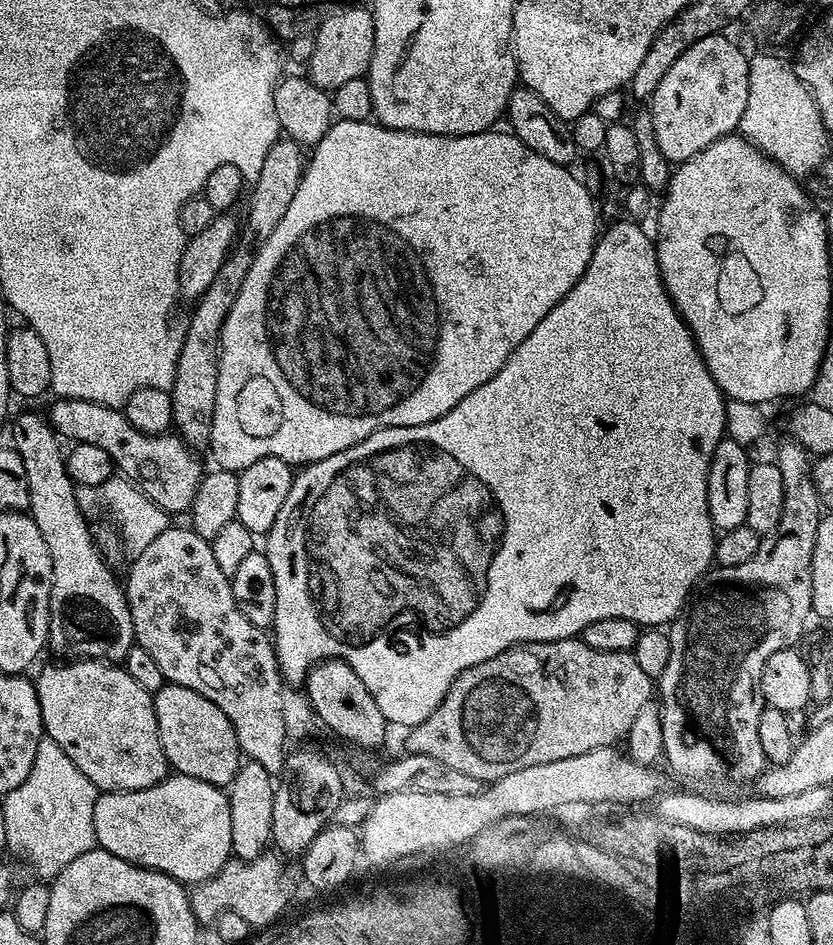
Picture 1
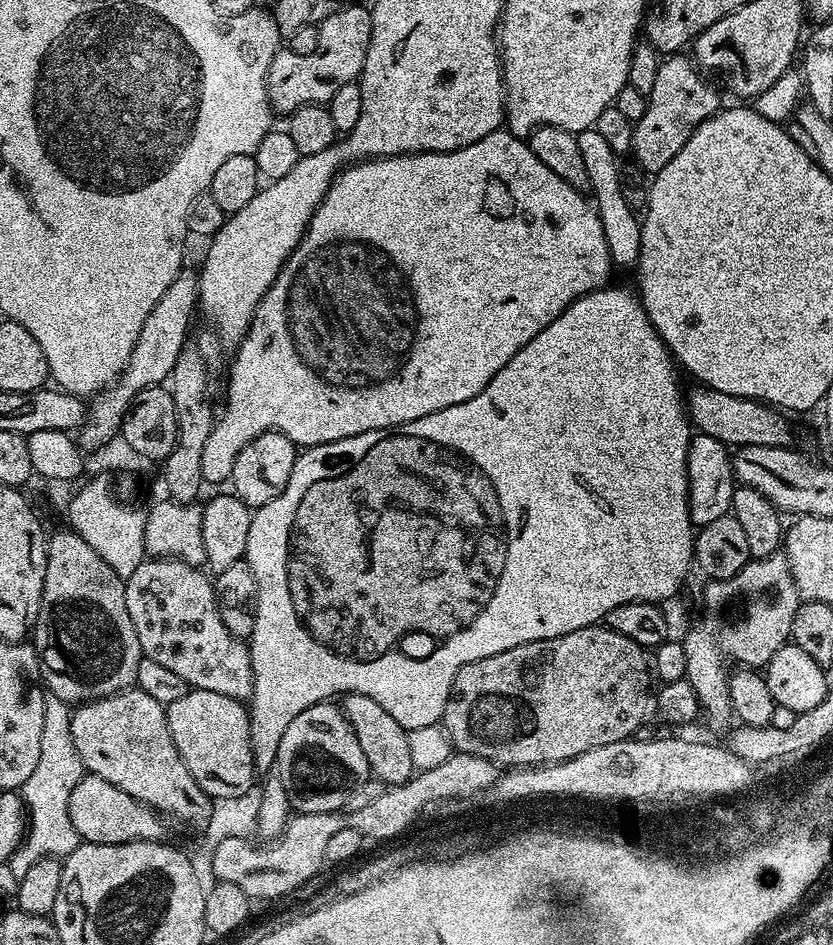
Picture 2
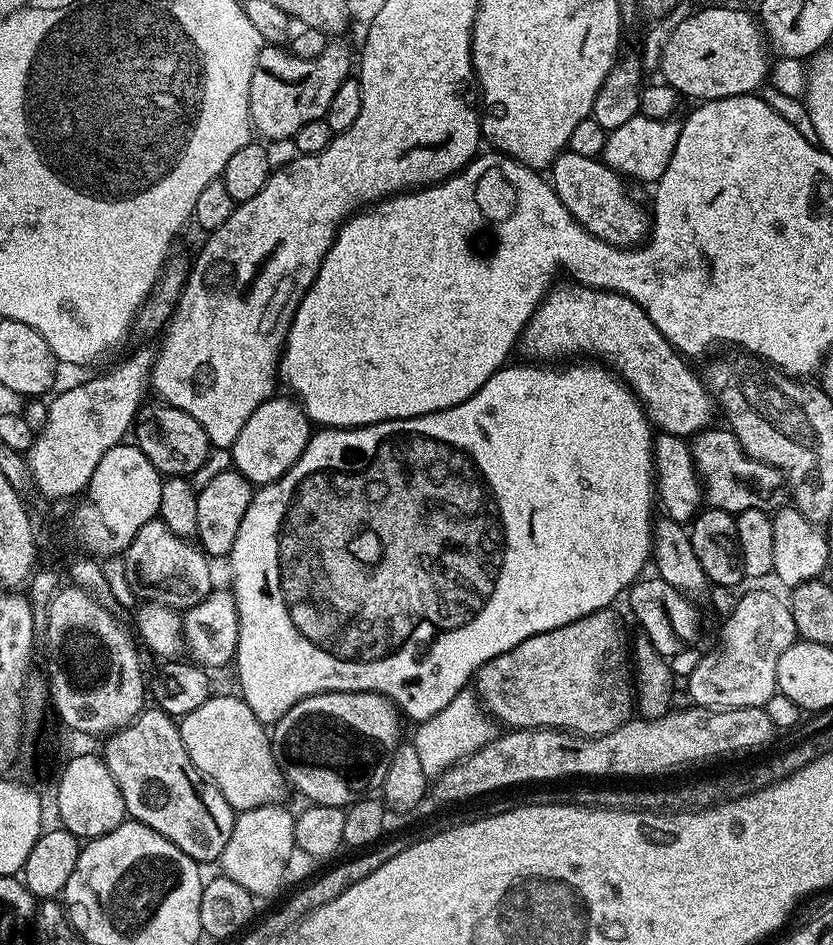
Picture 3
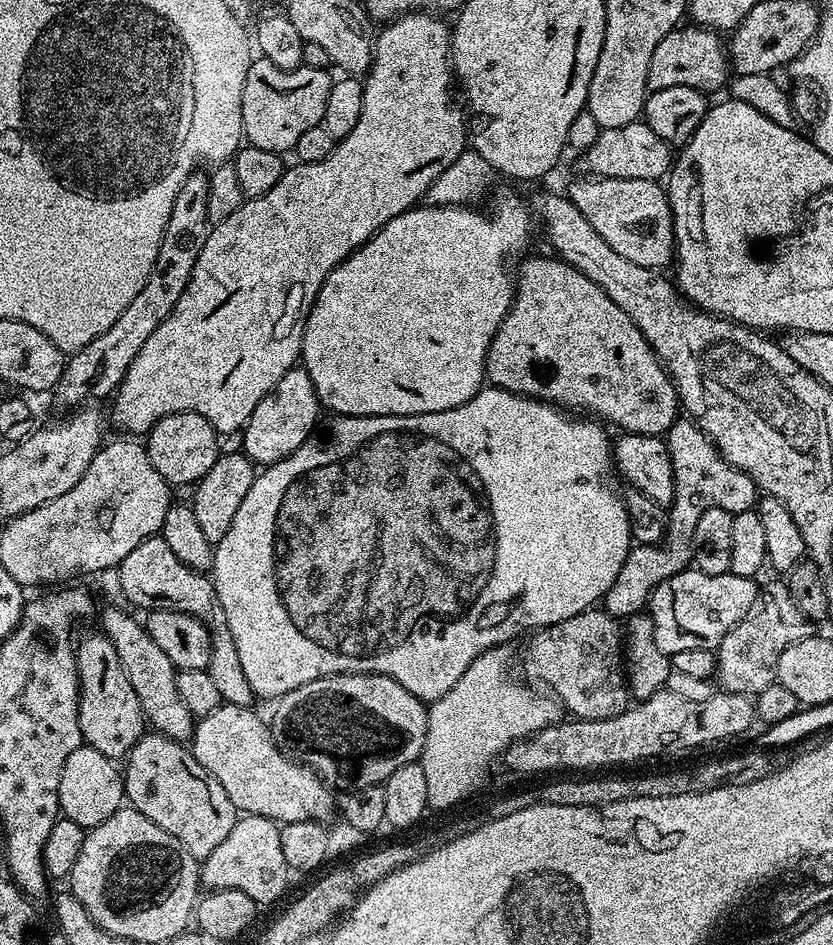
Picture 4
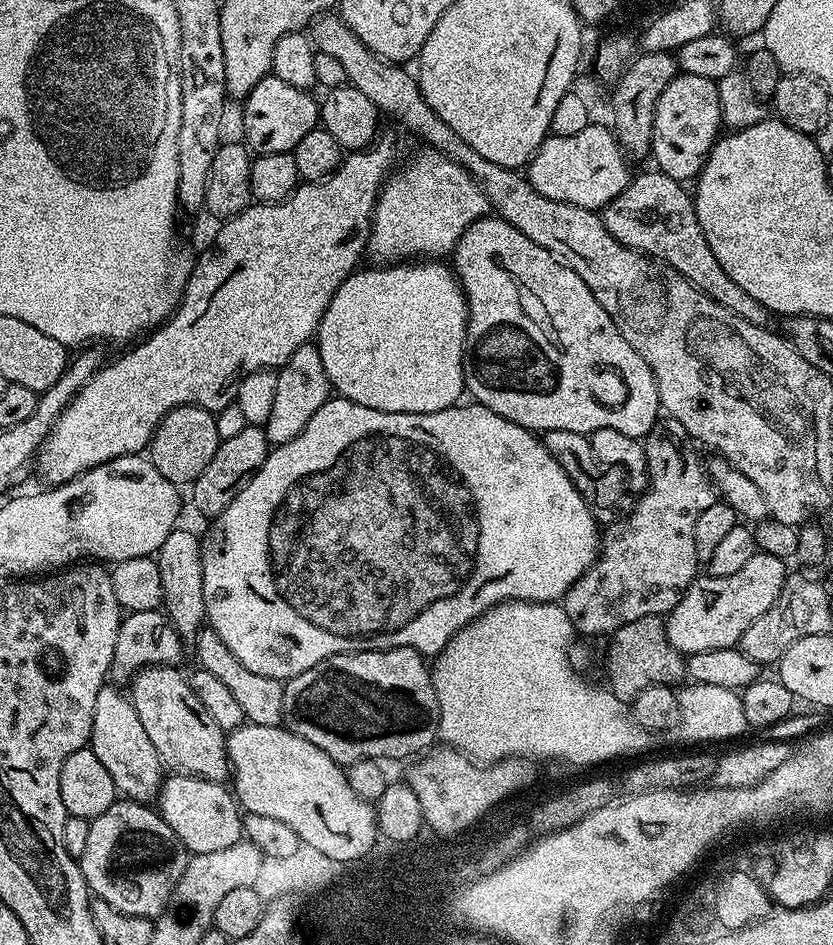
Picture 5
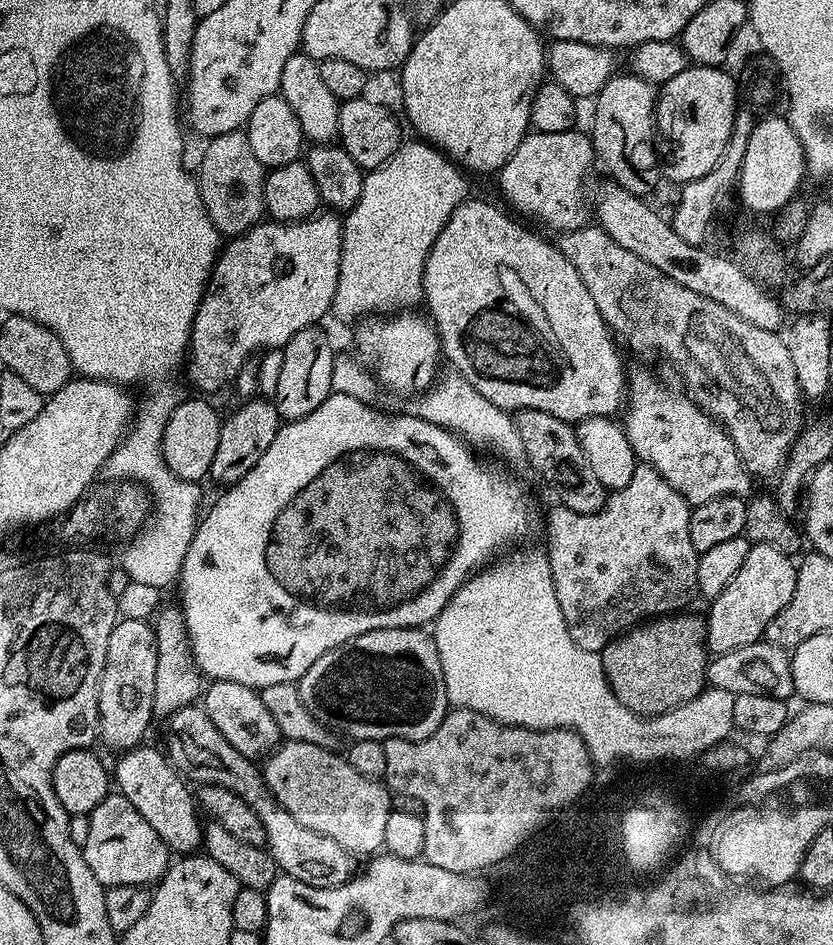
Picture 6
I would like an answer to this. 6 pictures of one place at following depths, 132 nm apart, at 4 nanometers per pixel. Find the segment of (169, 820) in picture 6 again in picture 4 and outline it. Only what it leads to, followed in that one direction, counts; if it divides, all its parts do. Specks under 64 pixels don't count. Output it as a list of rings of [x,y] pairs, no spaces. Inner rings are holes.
[[[103,634],[88,636],[79,641],[76,648],[76,669],[80,679],[80,701],[78,702],[78,722],[83,743],[89,748],[106,754],[106,758],[120,762],[132,751],[134,745],[145,735],[144,711],[118,662],[118,654],[112,641]]]

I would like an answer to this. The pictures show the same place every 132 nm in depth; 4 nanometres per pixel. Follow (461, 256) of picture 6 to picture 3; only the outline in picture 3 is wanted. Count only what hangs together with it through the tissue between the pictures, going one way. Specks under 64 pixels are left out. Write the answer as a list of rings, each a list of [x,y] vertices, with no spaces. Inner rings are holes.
[[[553,287],[533,314],[524,329],[523,347],[541,356],[544,362],[555,361],[552,360],[555,356],[567,352],[593,352],[596,355],[593,357],[616,360],[615,371],[635,392],[649,421],[660,432],[692,438],[713,423],[712,415],[717,414],[718,405],[707,383],[692,373],[688,365],[691,363],[650,322],[638,302],[617,292],[605,292],[603,288],[560,287]]]

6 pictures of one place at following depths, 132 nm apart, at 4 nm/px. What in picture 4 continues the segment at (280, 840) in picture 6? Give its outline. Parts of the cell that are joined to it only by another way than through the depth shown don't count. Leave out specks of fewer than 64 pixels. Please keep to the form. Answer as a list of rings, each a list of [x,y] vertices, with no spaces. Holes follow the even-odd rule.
[[[108,606],[108,607],[110,608],[106,609],[104,614],[100,618],[100,622],[104,626],[104,628],[102,628],[102,632],[103,635],[107,636],[108,639],[112,641],[114,650],[118,654],[118,662],[122,662],[122,670],[126,670],[126,678],[130,678],[130,686],[134,686],[134,694],[138,694],[138,702],[140,703],[140,705],[142,706],[142,710],[144,711],[145,721],[147,721],[147,723],[151,725],[151,727],[153,724],[153,726],[156,727],[153,729],[155,729],[155,731],[159,733],[159,735],[161,736],[168,736],[172,740],[177,740],[179,742],[191,741],[192,735],[194,733],[194,717],[192,715],[192,711],[190,711],[190,709],[186,706],[186,702],[182,702],[182,694],[178,694],[178,682],[176,681],[176,674],[178,671],[177,665],[172,664],[170,662],[170,658],[168,657],[168,655],[162,650],[162,646],[156,645],[154,642],[154,638],[150,638],[147,627],[145,627],[145,625],[141,623],[141,621],[139,624],[139,622],[136,621],[135,618],[132,617],[130,613],[123,612],[122,609],[116,608],[120,606]]]

